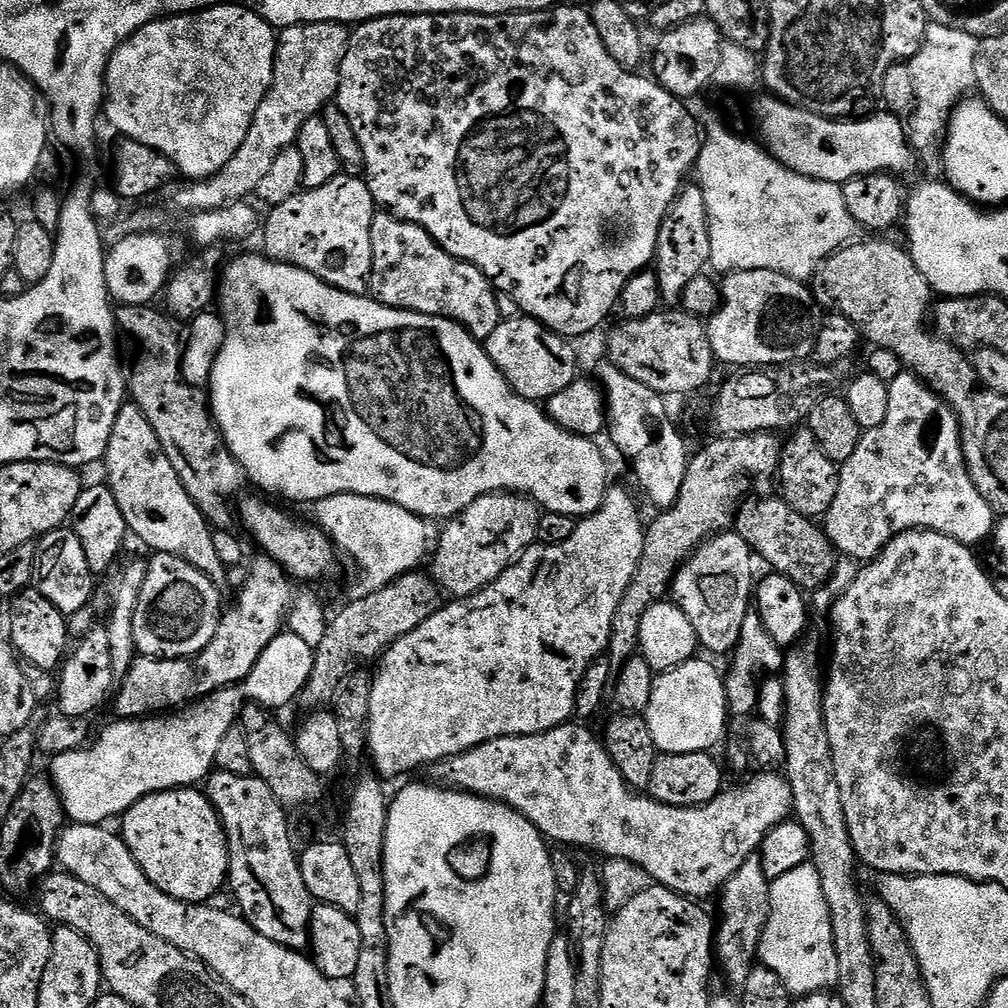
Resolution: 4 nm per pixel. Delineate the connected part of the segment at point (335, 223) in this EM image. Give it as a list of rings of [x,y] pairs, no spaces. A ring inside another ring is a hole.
[[[341,174],[330,182],[326,182],[326,186],[300,191],[297,196],[282,202],[277,208],[267,213],[268,220],[266,216],[262,224],[263,255],[283,264],[294,264],[297,268],[322,278],[322,282],[343,292],[349,292],[355,296],[365,295],[372,283],[370,230],[377,211],[378,205],[370,194],[367,179]]]

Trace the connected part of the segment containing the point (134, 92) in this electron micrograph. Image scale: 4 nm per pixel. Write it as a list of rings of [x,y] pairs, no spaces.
[[[213,3],[212,7],[191,14],[173,14],[152,21],[151,24],[142,26],[129,38],[125,44],[118,46],[116,53],[108,59],[108,69],[104,75],[104,106],[103,115],[121,133],[121,137],[142,142],[142,146],[150,146],[155,152],[166,154],[175,166],[177,173],[189,181],[208,180],[218,174],[238,154],[238,146],[250,130],[250,122],[254,122],[254,114],[258,114],[258,106],[262,106],[262,98],[270,90],[270,82],[274,78],[274,58],[276,57],[276,42],[278,36],[271,24],[266,23],[262,17],[251,8],[244,7],[243,3],[220,4]]]

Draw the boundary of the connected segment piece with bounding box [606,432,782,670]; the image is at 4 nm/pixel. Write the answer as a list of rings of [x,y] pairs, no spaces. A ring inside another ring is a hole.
[[[755,432],[715,439],[689,459],[678,502],[674,502],[672,508],[663,509],[657,515],[660,517],[647,525],[638,570],[634,570],[634,578],[630,578],[626,594],[622,594],[618,614],[614,614],[614,622],[610,626],[606,658],[613,669],[619,670],[631,656],[637,655],[642,617],[650,606],[661,603],[669,595],[676,571],[705,540],[711,540],[733,527],[734,517],[752,488],[752,480],[768,480],[771,476],[773,479],[779,473],[782,440],[777,433]]]

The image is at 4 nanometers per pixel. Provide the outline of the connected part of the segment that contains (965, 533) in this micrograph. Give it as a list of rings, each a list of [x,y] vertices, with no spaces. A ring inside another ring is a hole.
[[[908,370],[901,372],[898,378],[894,378],[894,382],[888,385],[888,390],[889,413],[886,414],[886,420],[876,429],[865,431],[858,442],[858,450],[854,450],[854,454],[850,454],[850,458],[845,464],[839,465],[838,475],[840,481],[838,482],[838,490],[834,494],[834,502],[830,506],[827,516],[823,517],[822,520],[822,527],[828,535],[828,540],[832,543],[832,547],[836,549],[841,557],[857,562],[867,562],[873,560],[894,537],[903,532],[917,530],[941,532],[969,546],[977,546],[976,544],[982,543],[987,536],[989,539],[993,535],[994,525],[997,523],[998,516],[997,513],[993,512],[990,502],[986,502],[986,498],[982,498],[982,494],[978,494],[978,486],[974,486],[974,482],[970,478],[968,467],[964,461],[960,423],[954,414],[954,410],[938,393],[932,391],[919,376]]]

